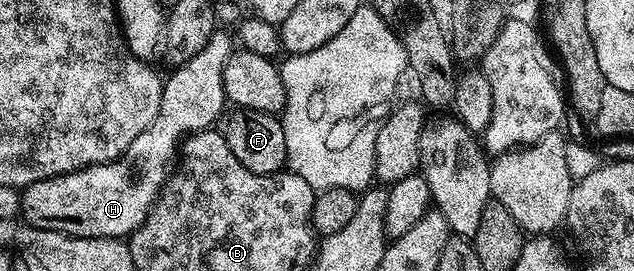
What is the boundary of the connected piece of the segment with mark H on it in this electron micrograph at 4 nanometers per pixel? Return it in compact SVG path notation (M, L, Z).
M222 28L215 29L214 35L204 44L204 48L200 48L200 52L196 52L191 58L185 59L181 63L183 66L170 79L167 77L163 81L156 120L152 120L152 124L148 124L148 128L144 128L144 132L140 132L140 136L132 140L130 147L118 159L106 163L105 166L85 166L83 170L40 180L25 187L21 191L21 217L35 230L59 230L62 234L77 234L80 238L125 239L146 225L146 218L153 210L162 187L169 182L175 169L180 143L189 134L199 134L202 130L211 129L215 125L214 121L223 117L222 109L227 109L228 106L224 92L224 68L235 49L235 43L230 43L229 36Z

